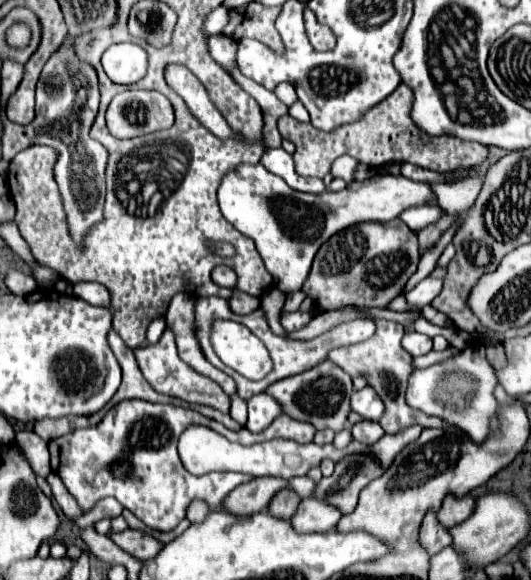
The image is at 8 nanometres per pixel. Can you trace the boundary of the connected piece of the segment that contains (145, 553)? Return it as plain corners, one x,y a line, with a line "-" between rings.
128,528
124,532
112,532
110,540
116,546
120,546
122,550
126,550
128,554
132,554
134,558
138,558
140,562
146,562
146,560
154,558
162,548
162,544
156,538
152,538
150,534
132,530
132,528

